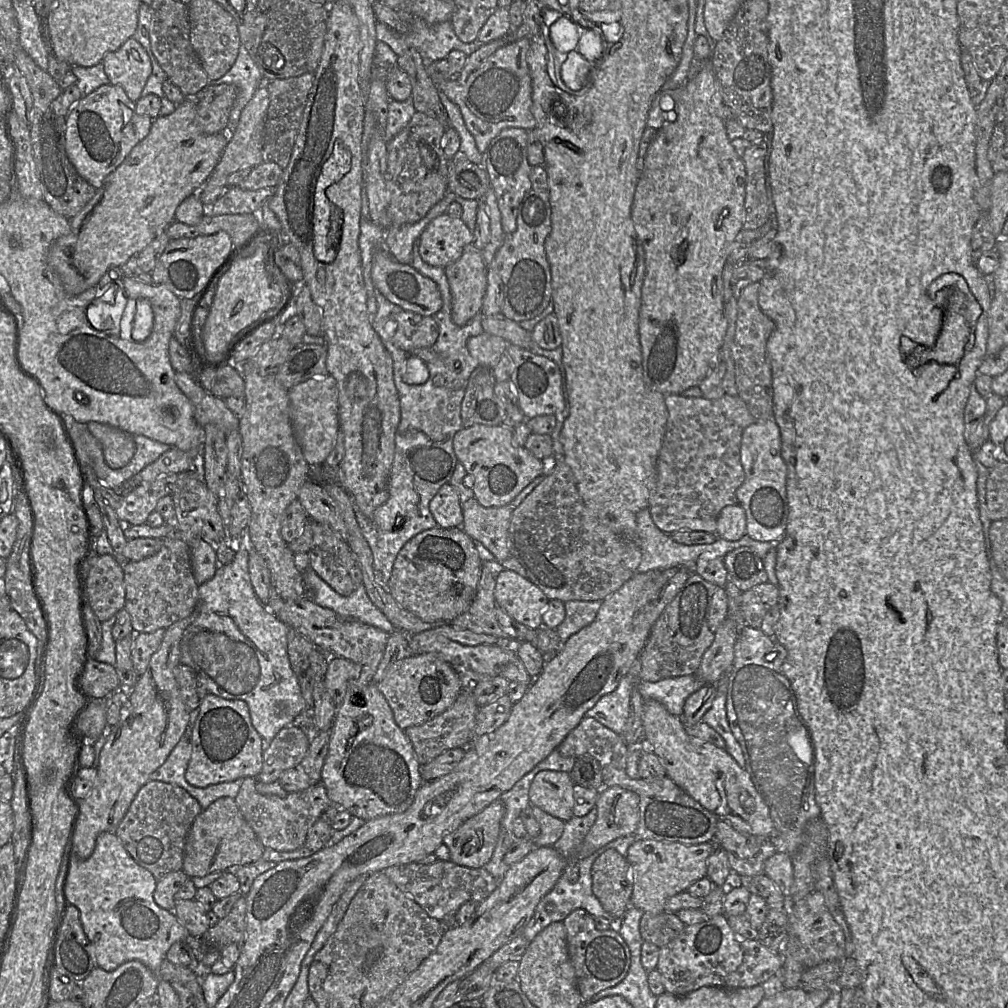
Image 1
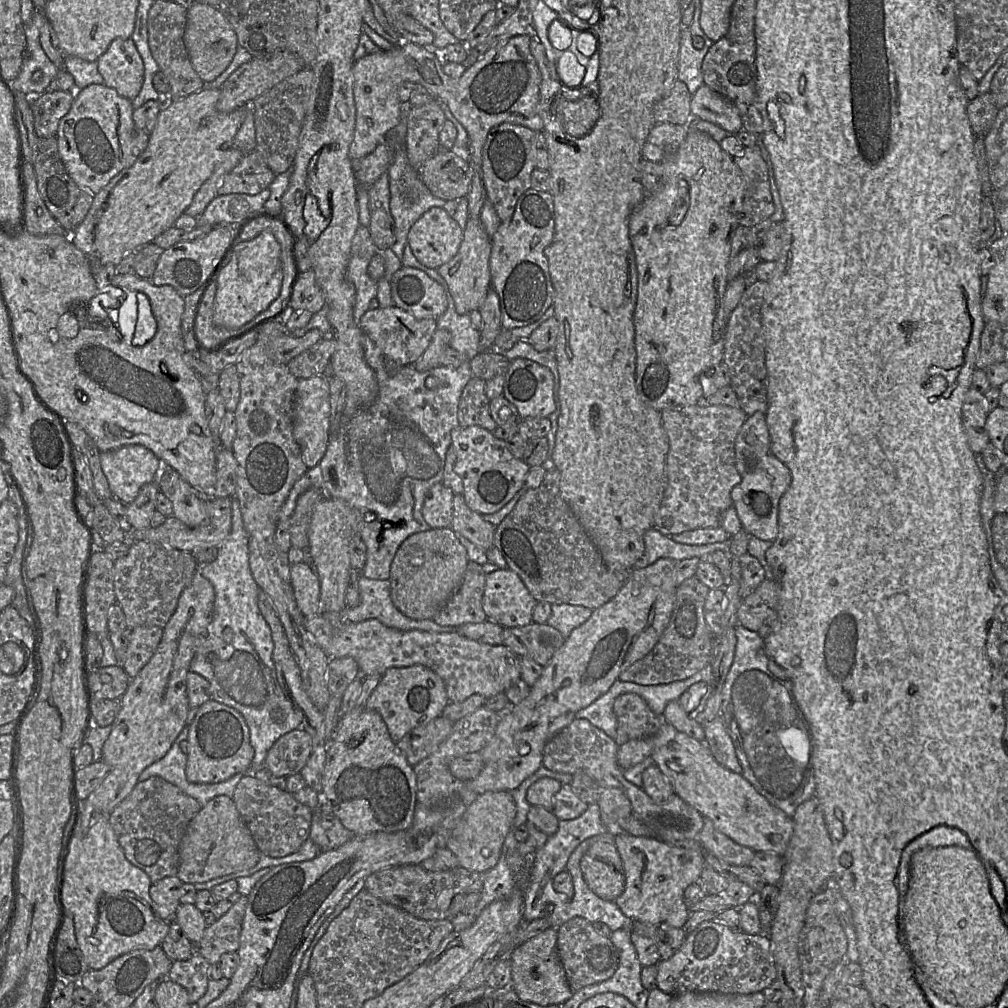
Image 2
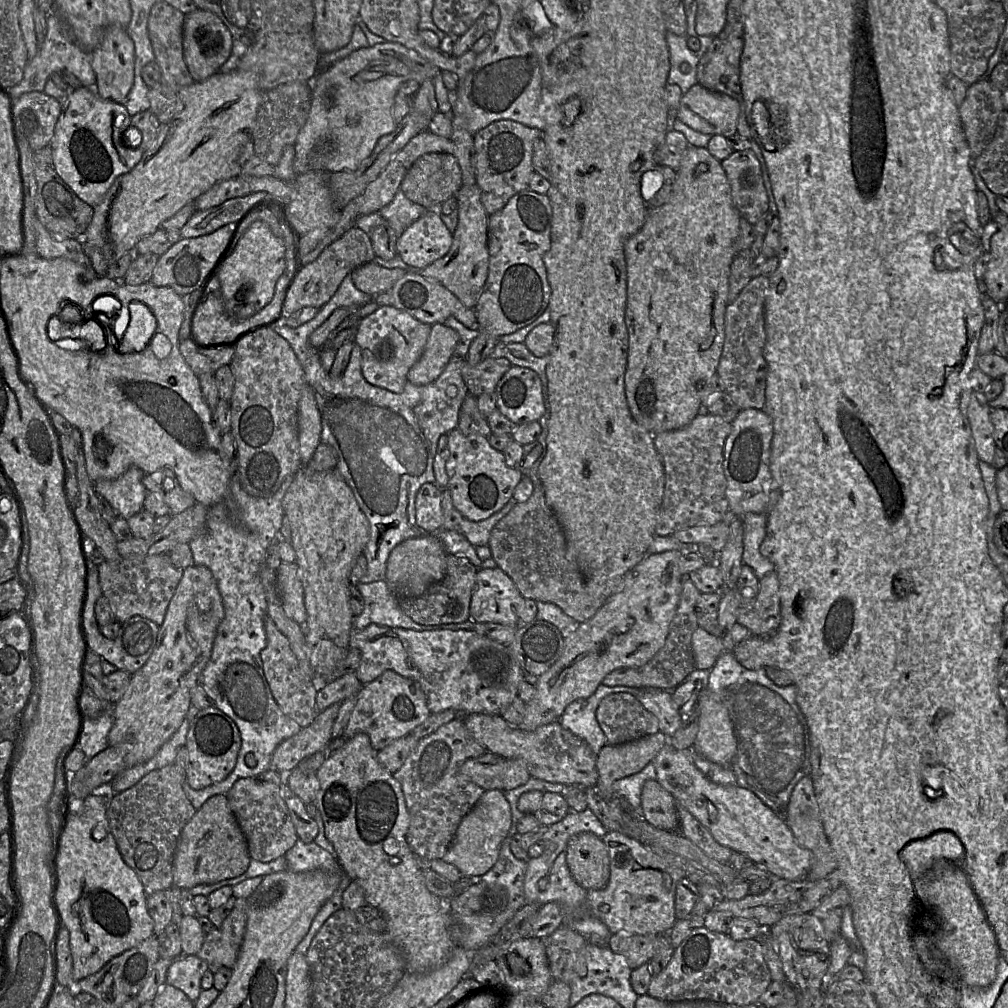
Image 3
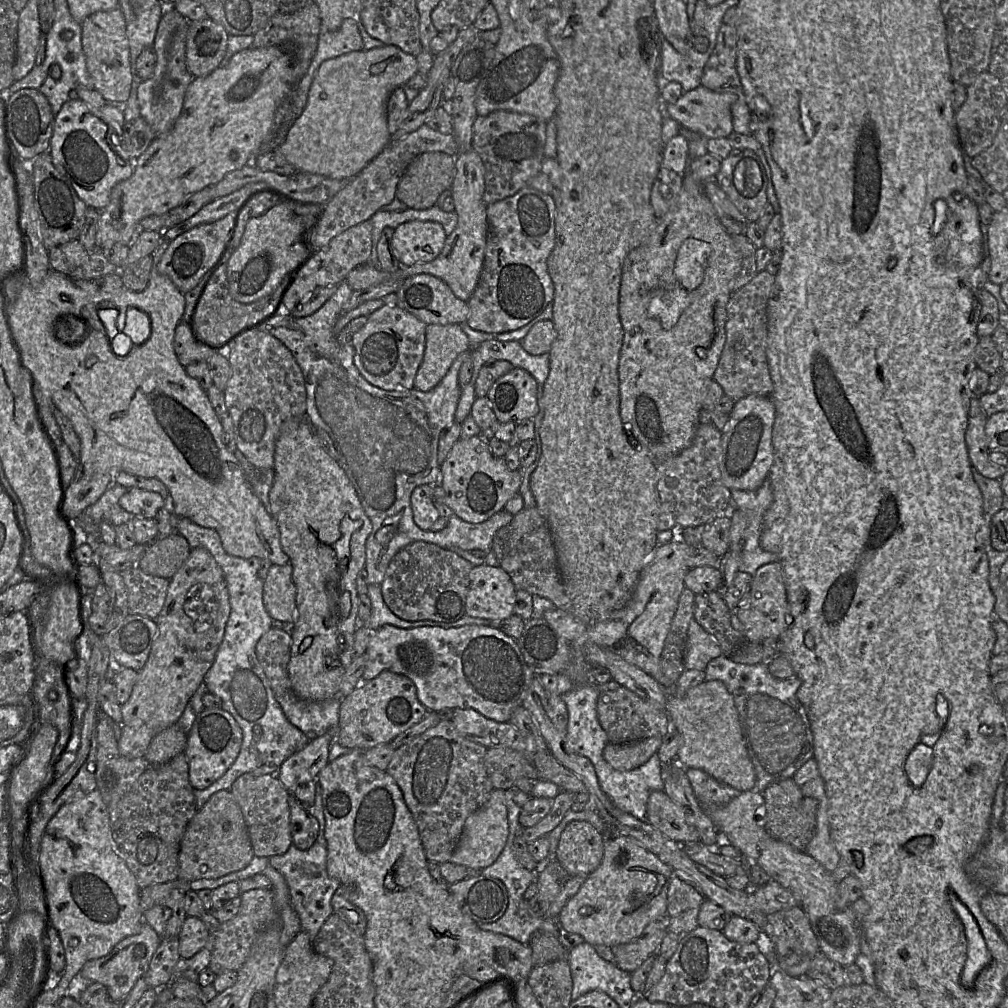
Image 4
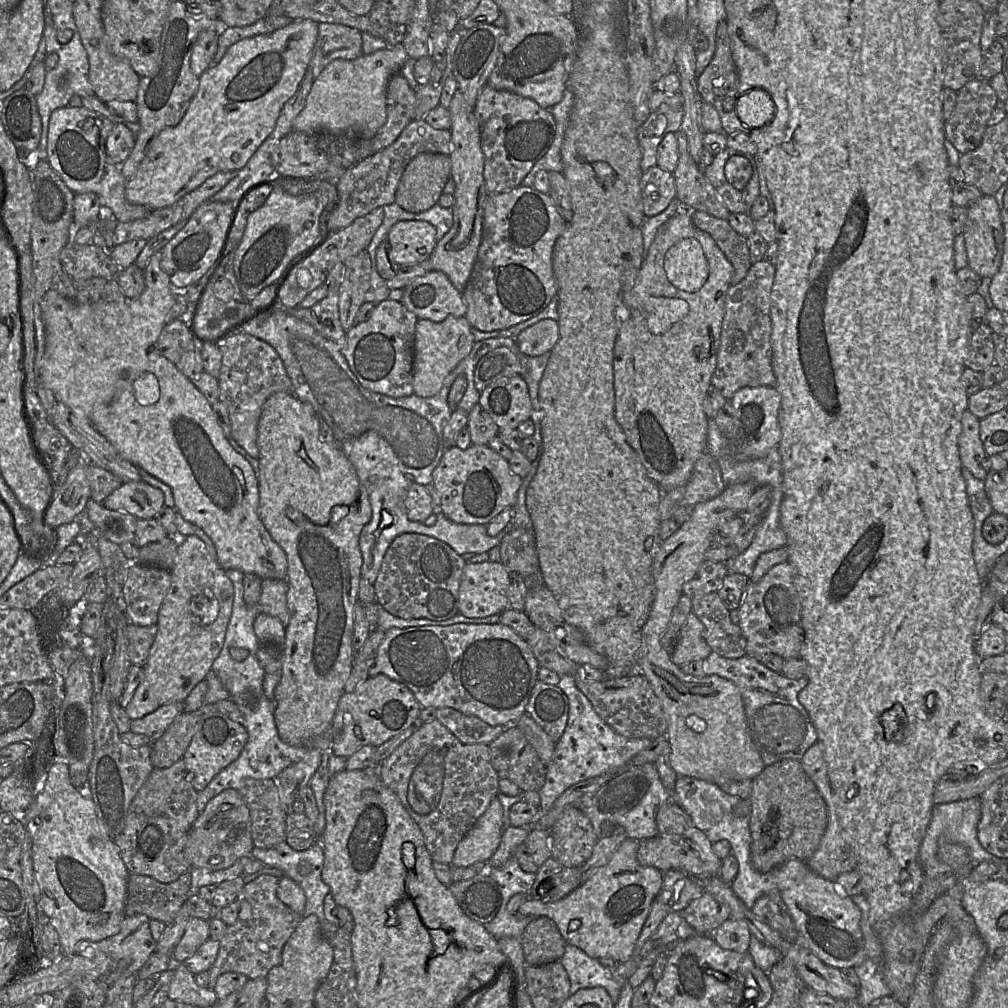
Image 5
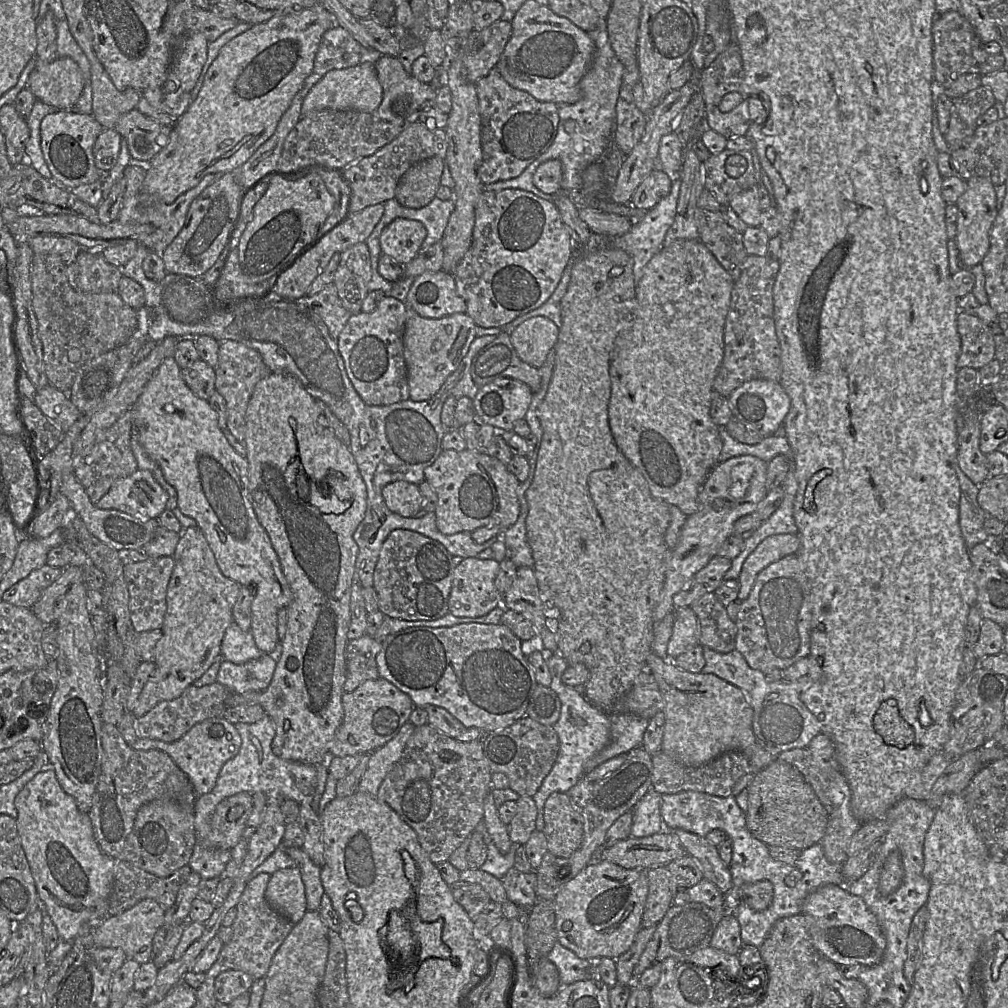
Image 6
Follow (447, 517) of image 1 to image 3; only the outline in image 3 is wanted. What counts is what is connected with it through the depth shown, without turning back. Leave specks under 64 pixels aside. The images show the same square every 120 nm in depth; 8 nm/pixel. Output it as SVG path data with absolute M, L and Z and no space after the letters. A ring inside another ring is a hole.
M435 483L423 484L416 495L416 523L427 533L443 529L442 489Z

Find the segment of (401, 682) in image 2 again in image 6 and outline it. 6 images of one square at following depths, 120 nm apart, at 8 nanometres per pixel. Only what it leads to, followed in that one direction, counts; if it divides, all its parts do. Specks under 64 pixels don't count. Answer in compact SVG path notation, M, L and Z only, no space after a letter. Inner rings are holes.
M384 678L364 681L355 690L342 695L343 720L329 747L330 756L349 756L353 754L372 753L392 739L402 725L409 721L415 705L411 698Z

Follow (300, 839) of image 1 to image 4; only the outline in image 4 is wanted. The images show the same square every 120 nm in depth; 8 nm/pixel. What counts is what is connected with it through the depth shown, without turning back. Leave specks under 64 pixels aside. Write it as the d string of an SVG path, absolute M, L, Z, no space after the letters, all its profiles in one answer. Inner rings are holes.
M244 773L233 782L230 791L242 811L254 856L269 858L285 853L292 845L289 793L277 776Z

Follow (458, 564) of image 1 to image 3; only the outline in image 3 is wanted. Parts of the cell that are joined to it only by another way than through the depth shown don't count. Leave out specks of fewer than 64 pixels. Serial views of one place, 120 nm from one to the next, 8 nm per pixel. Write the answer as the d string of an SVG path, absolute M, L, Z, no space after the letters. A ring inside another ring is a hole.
M434 534L406 539L398 544L388 557L386 582L391 591L399 597L419 596L430 585L443 579L446 572L447 556L441 541Z

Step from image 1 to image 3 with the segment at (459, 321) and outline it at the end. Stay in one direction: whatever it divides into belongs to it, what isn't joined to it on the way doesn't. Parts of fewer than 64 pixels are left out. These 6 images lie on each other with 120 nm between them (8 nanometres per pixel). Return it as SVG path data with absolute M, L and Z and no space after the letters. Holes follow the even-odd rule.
M477 184L462 185L455 195L459 213L458 225L453 233L453 242L448 253L417 271L418 274L434 279L450 291L466 308L474 309L483 291L488 276L488 218L481 200L481 189Z

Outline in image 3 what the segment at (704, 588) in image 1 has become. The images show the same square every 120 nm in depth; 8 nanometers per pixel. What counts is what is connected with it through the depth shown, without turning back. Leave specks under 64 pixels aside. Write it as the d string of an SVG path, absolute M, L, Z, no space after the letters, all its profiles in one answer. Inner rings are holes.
M688 577L684 578L676 613L670 623L663 647L642 666L622 667L613 670L604 677L602 684L607 686L656 688L664 691L673 690L680 685L695 670L691 638L693 632L699 627L695 614L695 605L699 595L700 592L693 582Z

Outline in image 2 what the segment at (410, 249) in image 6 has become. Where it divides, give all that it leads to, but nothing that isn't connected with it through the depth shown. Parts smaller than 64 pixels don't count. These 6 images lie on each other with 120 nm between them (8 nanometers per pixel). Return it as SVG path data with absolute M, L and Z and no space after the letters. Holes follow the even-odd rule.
M443 208L426 211L410 228L407 245L424 266L437 269L459 251L464 231Z

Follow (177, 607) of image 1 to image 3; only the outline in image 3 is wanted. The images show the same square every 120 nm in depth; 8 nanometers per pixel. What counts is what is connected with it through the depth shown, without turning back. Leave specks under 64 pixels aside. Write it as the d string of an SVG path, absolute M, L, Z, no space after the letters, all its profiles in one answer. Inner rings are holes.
M167 554L143 558L120 559L98 566L99 584L119 623L133 616L141 616L160 626L184 569L175 567Z

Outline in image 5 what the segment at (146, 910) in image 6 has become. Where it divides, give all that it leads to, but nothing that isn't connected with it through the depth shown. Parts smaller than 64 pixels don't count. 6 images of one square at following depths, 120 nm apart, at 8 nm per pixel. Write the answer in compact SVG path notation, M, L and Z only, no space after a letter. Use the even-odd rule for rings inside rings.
M143 914L126 916L117 934L98 942L80 941L76 953L101 951L115 960L122 975L136 975L156 949L149 922Z

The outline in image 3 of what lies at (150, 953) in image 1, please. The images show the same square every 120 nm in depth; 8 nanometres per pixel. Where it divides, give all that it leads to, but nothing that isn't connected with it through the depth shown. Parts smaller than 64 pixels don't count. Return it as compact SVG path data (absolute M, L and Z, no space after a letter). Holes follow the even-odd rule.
M107 784L95 788L78 812L67 812L59 839L56 901L63 927L69 931L75 982L95 974L115 956L154 935L144 887L123 861L109 828L106 811L113 795ZM94 828L105 831L100 841L92 837Z

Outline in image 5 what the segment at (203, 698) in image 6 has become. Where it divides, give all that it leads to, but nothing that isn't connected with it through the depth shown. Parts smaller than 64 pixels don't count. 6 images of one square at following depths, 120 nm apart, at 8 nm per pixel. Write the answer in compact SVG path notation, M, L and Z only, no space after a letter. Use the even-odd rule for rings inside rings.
M184 702L160 706L143 718L131 720L130 732L146 735L153 743L164 734L169 725L182 712L184 712Z

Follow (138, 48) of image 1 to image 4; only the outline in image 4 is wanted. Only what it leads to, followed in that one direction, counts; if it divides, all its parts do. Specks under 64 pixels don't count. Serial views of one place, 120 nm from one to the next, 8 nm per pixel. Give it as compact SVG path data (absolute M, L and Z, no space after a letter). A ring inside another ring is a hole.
M118 7L109 11L96 12L81 23L82 49L86 57L88 72L94 89L108 104L116 105L124 112L125 102L130 97L132 71L129 39L122 10Z

